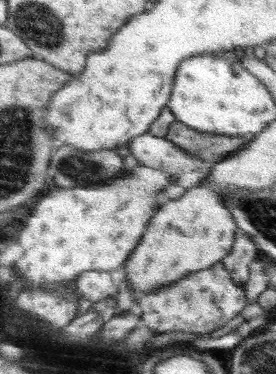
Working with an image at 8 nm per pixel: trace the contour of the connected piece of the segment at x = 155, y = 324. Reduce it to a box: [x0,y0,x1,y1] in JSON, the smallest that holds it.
[136,261,247,335]

